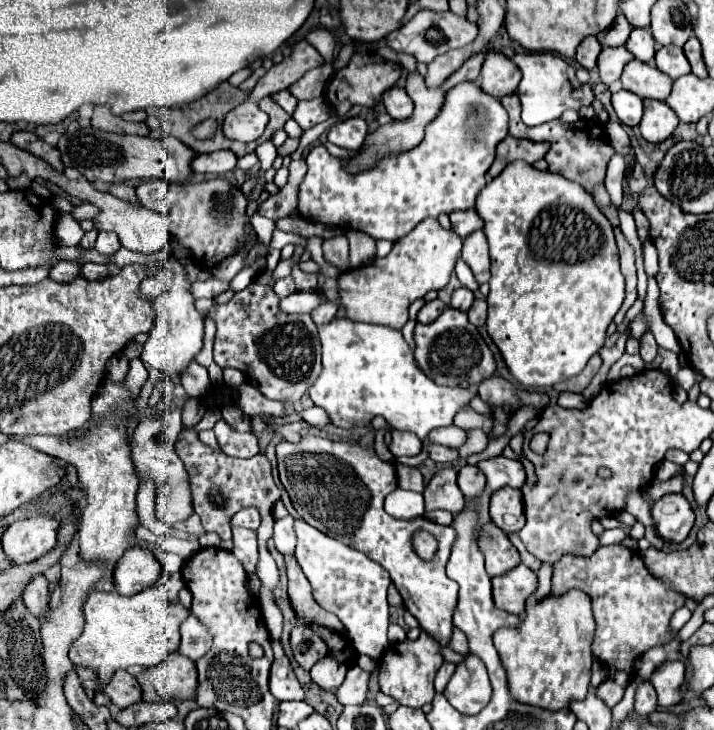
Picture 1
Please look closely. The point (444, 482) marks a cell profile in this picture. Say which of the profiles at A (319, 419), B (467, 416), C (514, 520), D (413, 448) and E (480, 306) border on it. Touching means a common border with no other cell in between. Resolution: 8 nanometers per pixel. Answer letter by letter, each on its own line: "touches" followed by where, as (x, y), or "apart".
A: apart
B: apart
C: apart
D: apart
E: apart

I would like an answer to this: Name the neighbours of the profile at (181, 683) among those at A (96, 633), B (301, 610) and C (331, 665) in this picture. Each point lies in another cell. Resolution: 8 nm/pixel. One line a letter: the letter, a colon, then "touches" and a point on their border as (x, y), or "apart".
A: touches (162, 659)
B: apart
C: apart

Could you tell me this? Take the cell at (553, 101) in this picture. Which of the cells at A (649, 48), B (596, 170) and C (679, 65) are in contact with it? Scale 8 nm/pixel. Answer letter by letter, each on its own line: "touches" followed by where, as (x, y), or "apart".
A: apart
B: touches (523, 121)
C: apart

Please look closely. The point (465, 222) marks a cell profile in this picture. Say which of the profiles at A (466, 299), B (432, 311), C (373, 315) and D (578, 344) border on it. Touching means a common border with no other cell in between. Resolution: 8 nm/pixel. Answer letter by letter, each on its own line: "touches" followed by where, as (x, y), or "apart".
A: apart
B: apart
C: touches (457, 234)
D: touches (480, 216)

